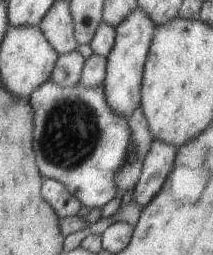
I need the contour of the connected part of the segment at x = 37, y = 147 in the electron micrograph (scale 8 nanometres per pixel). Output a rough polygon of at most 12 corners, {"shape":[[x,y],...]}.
{"shape":[[103,85],[29,98],[39,174],[87,208],[115,197],[130,142]]}

